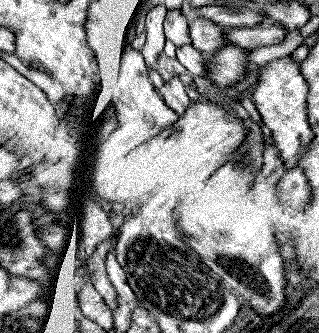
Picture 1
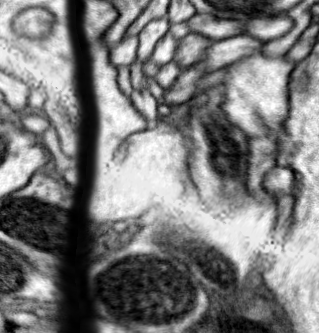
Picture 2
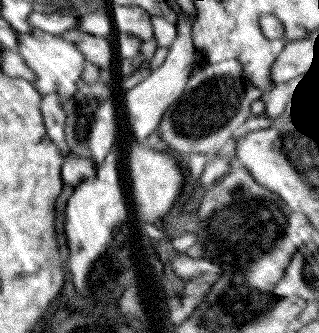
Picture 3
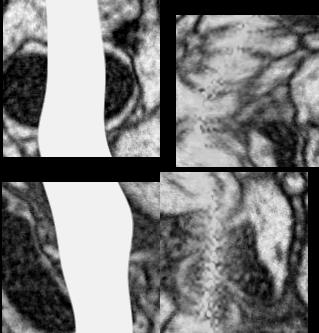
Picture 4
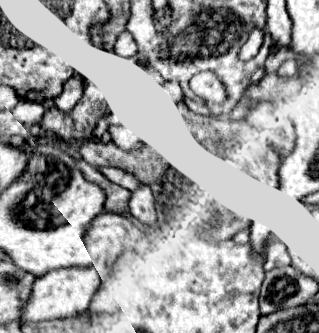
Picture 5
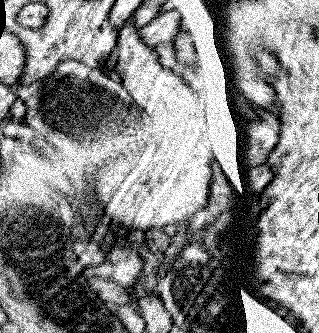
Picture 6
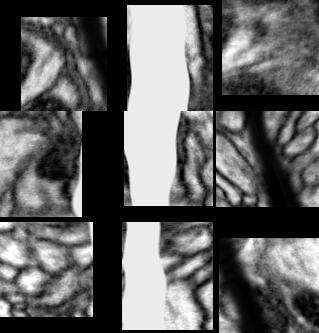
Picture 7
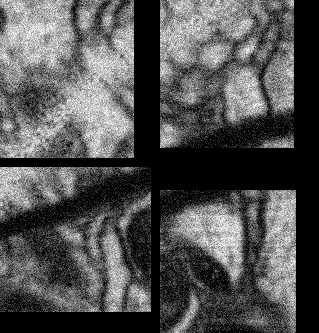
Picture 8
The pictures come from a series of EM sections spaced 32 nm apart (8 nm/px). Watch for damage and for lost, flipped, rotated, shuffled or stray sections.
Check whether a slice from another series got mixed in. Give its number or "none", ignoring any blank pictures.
5

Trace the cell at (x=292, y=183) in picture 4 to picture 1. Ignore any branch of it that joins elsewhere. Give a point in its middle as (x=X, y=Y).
(x=294, y=192)

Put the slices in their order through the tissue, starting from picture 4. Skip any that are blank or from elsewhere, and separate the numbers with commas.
4, 3, 6, 2, 8, 7, 1

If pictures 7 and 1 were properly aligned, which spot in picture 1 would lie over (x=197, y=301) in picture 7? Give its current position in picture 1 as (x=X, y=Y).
(x=303, y=75)

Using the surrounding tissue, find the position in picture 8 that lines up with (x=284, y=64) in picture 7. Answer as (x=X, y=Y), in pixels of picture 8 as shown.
(x=35, y=277)

